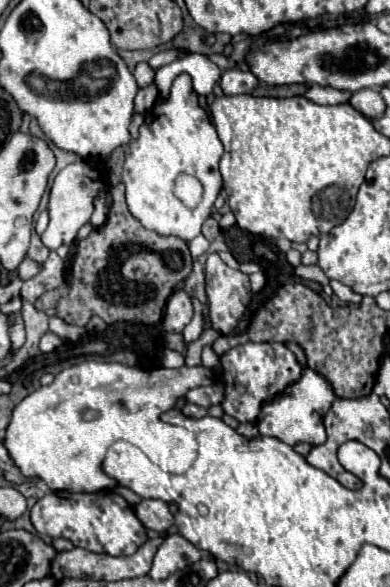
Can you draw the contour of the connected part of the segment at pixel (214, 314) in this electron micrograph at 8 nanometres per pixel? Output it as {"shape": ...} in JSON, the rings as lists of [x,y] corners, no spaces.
{"shape":[[[210,254],[206,260],[206,296],[208,296],[208,316],[210,324],[218,334],[232,334],[240,320],[248,314],[248,304],[252,300],[252,290],[250,290],[250,278],[248,274],[228,268],[218,254]]]}

